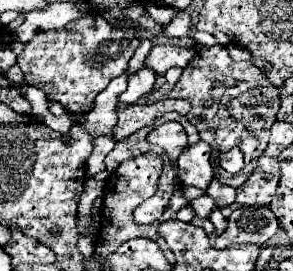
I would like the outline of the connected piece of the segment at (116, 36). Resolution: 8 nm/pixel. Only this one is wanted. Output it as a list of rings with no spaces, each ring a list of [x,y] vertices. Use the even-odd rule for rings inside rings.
[[[83,16],[73,20],[63,30],[39,32],[25,44],[23,54],[17,58],[23,70],[25,82],[45,90],[47,100],[55,100],[65,106],[67,112],[87,112],[95,96],[107,88],[111,78],[125,72],[127,62],[139,48],[137,36],[125,36],[117,32],[103,16]]]

